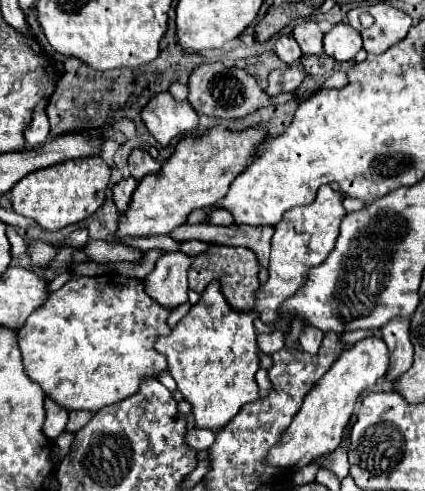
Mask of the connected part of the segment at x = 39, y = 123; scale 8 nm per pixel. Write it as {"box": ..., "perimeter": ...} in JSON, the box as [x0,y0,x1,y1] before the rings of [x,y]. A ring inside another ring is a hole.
{"box":[24,107,50,147],"perimeter":[[[34,107],[32,121],[30,121],[28,129],[24,131],[24,137],[26,137],[28,147],[42,145],[48,139],[48,131],[50,129],[48,129],[48,117],[46,117],[46,113],[40,107]]]}

